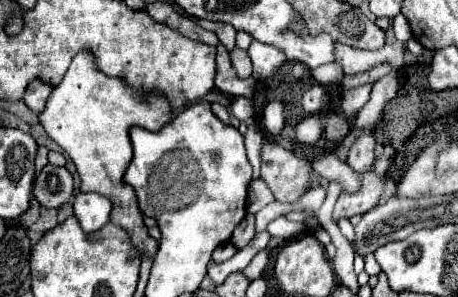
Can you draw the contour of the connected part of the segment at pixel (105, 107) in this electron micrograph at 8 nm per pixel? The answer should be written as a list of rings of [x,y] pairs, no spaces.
[[[81,52],[73,58],[61,84],[53,88],[47,108],[39,114],[39,122],[47,130],[49,138],[57,142],[75,162],[81,178],[81,192],[99,192],[109,198],[113,202],[111,222],[129,232],[131,242],[141,256],[147,254],[151,258],[157,256],[159,242],[149,238],[135,192],[131,186],[123,184],[123,174],[131,162],[129,130],[131,126],[139,126],[149,132],[157,132],[171,118],[173,110],[169,110],[169,102],[165,102],[157,90],[153,90],[153,94],[137,96],[125,80],[109,78],[99,72],[89,52]]]

